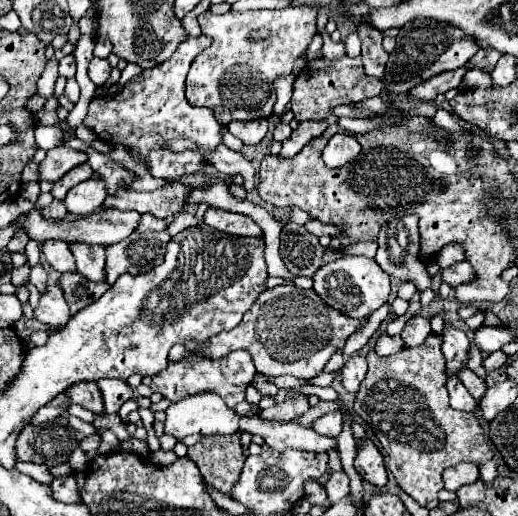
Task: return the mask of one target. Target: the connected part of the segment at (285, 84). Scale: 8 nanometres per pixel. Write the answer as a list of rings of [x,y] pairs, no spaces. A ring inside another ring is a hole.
[[[286,75],[286,77],[278,77],[276,79],[276,95],[278,95],[278,101],[274,105],[274,111],[272,115],[274,117],[282,117],[288,103],[290,103],[290,97],[292,97],[292,85],[294,85],[294,75]]]

